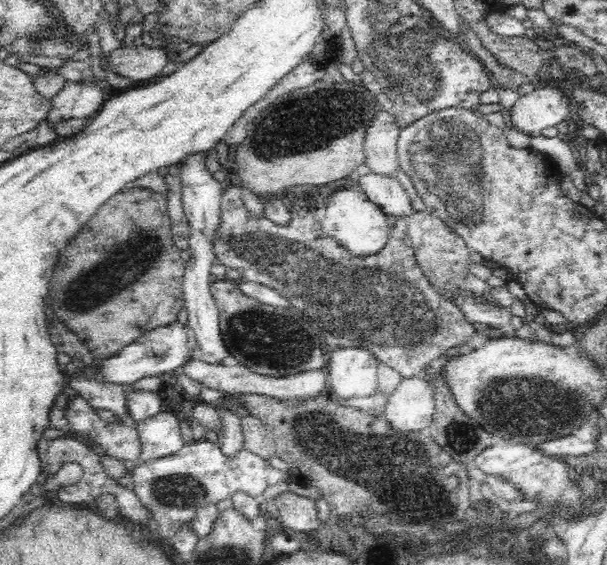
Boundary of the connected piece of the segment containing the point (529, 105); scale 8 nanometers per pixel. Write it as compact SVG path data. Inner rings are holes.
M556 81L542 83L532 93L519 97L512 113L512 124L523 133L538 136L545 127L568 119L570 101L568 93Z

